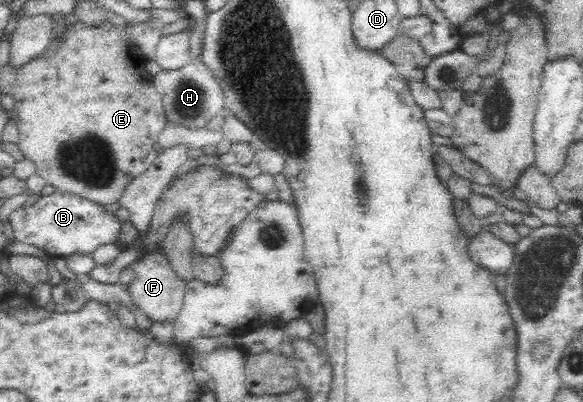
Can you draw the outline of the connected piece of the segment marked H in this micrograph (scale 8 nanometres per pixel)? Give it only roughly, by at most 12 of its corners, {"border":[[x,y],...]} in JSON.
{"border":[[201,59],[153,83],[167,123],[206,128],[225,113],[221,85]]}

